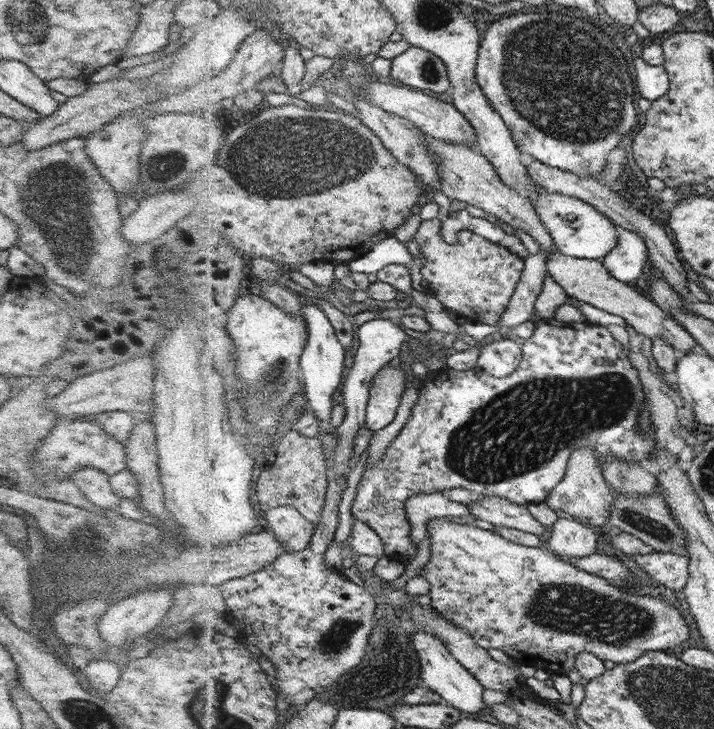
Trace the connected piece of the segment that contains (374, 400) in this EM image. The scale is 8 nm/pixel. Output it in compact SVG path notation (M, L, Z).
M388 364L374 381L367 424L375 431L390 426L398 416L398 408L402 404L402 396L408 386L406 372L402 370L401 365Z

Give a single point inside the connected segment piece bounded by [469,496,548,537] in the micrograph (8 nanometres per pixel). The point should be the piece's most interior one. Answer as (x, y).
(500, 512)

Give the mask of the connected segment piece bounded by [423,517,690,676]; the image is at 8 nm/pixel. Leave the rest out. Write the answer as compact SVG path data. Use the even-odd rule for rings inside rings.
M442 517L437 519L432 519L429 524L429 532L430 535L432 535L431 543L431 559L429 560L429 563L424 567L423 569L423 576L431 583L431 589L429 590L429 594L433 600L432 606L436 608L436 610L440 611L444 617L449 618L449 621L452 622L452 624L455 624L456 626L459 626L460 628L464 629L475 641L478 646L481 646L482 648L485 648L486 650L490 648L498 648L498 650L502 650L502 652L505 652L513 658L513 660L517 664L526 664L526 665L532 665L536 667L537 669L543 668L544 670L554 673L554 674L565 674L569 676L570 672L573 672L575 669L575 658L578 657L578 654L588 651L592 654L595 654L596 657L600 658L600 660L612 660L612 662L615 663L625 663L625 662L632 662L633 660L636 660L640 655L643 655L644 653L647 653L648 651L665 651L665 652L677 652L681 648L681 644L688 640L690 636L690 629L688 629L688 625L686 625L686 620L682 617L680 610L678 611L672 604L669 602L665 602L664 600L661 600L660 598L653 598L653 596L650 596L649 594L633 594L632 592L627 592L626 590L620 590L618 586L614 585L614 582L610 582L605 578L600 577L599 575L592 574L586 570L580 570L578 566L574 566L571 562L566 562L564 558L554 554L554 552L542 548L542 547L528 547L528 546L522 546L520 544L512 543L506 539L504 539L502 536L498 535L494 531L490 530L483 530L482 528L469 525L467 524L456 524L456 522L452 522L450 518L448 517Z

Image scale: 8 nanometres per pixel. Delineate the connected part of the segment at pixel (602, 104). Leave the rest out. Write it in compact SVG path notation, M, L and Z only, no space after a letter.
M519 12L514 15L507 15L501 20L495 21L486 34L484 34L483 46L480 47L479 66L476 67L477 81L483 88L483 93L487 96L491 105L501 114L500 118L506 123L511 137L515 139L520 151L530 154L534 159L560 170L573 172L581 177L594 177L598 172L604 170L608 154L616 148L620 138L636 124L636 106L634 106L634 94L636 88L632 80L632 72L628 66L628 60L624 58L622 50L610 40L606 32L596 28L592 22L578 18L574 14L566 12Z

